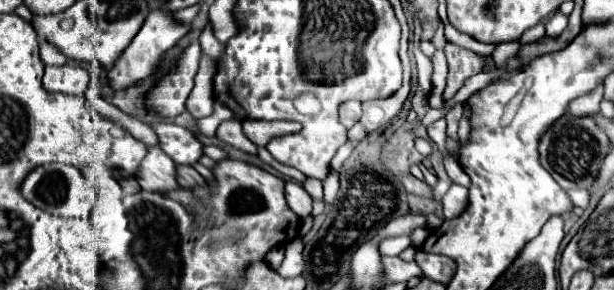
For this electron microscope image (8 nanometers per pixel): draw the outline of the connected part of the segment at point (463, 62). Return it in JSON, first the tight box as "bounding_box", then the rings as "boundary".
{"bounding_box":[443,43,483,99],"boundary":[[[451,43],[447,45],[447,63],[449,63],[449,75],[447,75],[447,87],[443,97],[451,99],[463,87],[465,79],[481,71],[483,59],[473,51],[467,51]]]}

